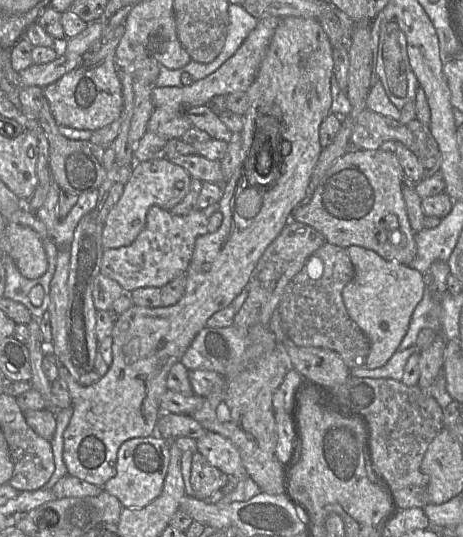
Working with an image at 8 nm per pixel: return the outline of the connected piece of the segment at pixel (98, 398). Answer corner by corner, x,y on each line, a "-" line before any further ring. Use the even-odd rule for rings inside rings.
285,16
284,18
281,18
281,21
280,23
278,24
276,30
275,30
275,33
270,41
270,44
268,46
268,49
267,49
267,52
266,52
266,55
260,65
260,68
259,68
259,71
257,73
257,76
254,80
254,82
251,84
251,86
248,88
248,90
246,91
247,95
249,96
249,98
251,99
251,106
250,108
248,109
248,111
245,113
245,128
244,128
244,131
242,133
242,148
240,150
240,155
239,155
239,164
233,174
233,176
229,179
229,181
225,184
225,185
221,185
222,186
222,196
217,204
217,210
219,210
223,216
223,221
222,221
222,224
221,226
219,227
219,229
216,231
216,232
213,232
213,233
207,233
207,234
204,234
204,235
201,235
199,236
196,241
195,241
195,247
194,247
194,251
193,251
193,254
192,254
192,257
191,257
191,260
190,260
190,263
189,263
189,266
185,272
185,276
186,276
186,288
185,288
185,293
183,295
183,297
175,304
171,305
171,306
159,306
159,307
143,307
143,306
137,306
137,305
132,305
128,310
126,310
124,313
122,313
116,320
115,320
115,324
114,324
114,328
113,328
113,331
112,331
112,339
113,339
113,344
112,344
112,353
113,353
113,361
112,361
112,364
109,366
109,369
108,371
106,372
106,374
104,374
103,376
101,376
99,378
99,380
97,382
95,382
94,384
92,385
89,385
89,386
83,386
81,385
78,380
76,380
71,374
70,372
68,371
68,369
63,365
63,363
53,354
51,353
52,357
53,357
53,361
55,363
55,365
57,366
58,368
58,375
61,380
64,381
66,387
67,387
67,390
69,391
69,394
70,394
70,397
71,397
71,400
72,400
72,408
73,408
73,415
72,415
72,418
70,420
70,423
68,425
68,427
66,428
65,432
64,432
64,448
63,448
63,459
64,459
64,462
65,462
65,465
67,467
67,470
68,470
68,475
70,476
74,476
74,477
77,477
79,479
82,479
88,483
91,483
91,484
94,484
96,486
99,486
99,487
102,487
110,478
114,477
116,475
116,461
117,461
117,454
118,454
118,450
120,448
120,446
127,440
129,439
132,439
132,438
137,438
137,437
148,437
148,436
151,436
151,435
154,435
155,434
155,431
156,431
156,425
157,425
157,421
161,415
161,410
160,410
160,398
161,396
166,392
166,390
168,389
167,388
167,376
168,376
168,373
171,369
171,367
178,361
181,360
181,357
183,356
183,354
187,351
187,349
189,348
189,346
191,345
192,341
194,340
195,336
206,326
206,322
207,320
214,314
216,313
217,311
227,307
228,305
231,305
232,301
241,293
241,291
243,290
243,288
247,285
247,283
249,282
249,279
250,279
250,276
258,262
258,260
260,259
260,257
263,255
263,253
265,252
266,248
277,238
277,236
281,233
281,231
283,230
283,228
288,224
288,222
291,220
291,215
293,213
293,211
304,201
305,197
306,197
306,193
307,193
307,189
308,189
308,186
309,186
309,183
311,181
311,177
312,177
312,174
313,174
313,170
317,164
317,161
319,159
319,156
320,156
320,153
322,151
322,146
320,145
320,142
319,142
319,126
321,124
321,122
325,119
325,117
327,117
329,114
330,114
330,108
331,108
331,103
332,103
332,96
331,96
331,76
333,75
333,46
332,44
330,43
330,40
327,36
327,34
325,33
325,31
323,30
322,26
320,25
320,23
318,22
317,19
312,19
312,18
305,18
305,17
295,17
295,16
-
256,135
257,135
257,150
255,152
255,156
254,156
254,159
255,159
255,164
257,164
259,161
266,161
267,164
274,164
276,167
277,167
277,172
280,171
280,180
273,180
271,183
267,184
267,185
264,185
263,187
267,190
267,191
263,191
263,190
260,190
258,188
256,188
255,186
253,185
250,185
249,183
249,180
247,178
247,174
245,173
243,177
241,177
241,172
242,170
244,169
245,165
246,165
246,162
248,160
248,156
249,156
249,152
250,152
250,149
252,148
252,145
255,141
255,138
256,138
-
244,181
247,181
247,184
249,184
249,187
247,187
246,189
244,189
244,186
243,186
243,182

